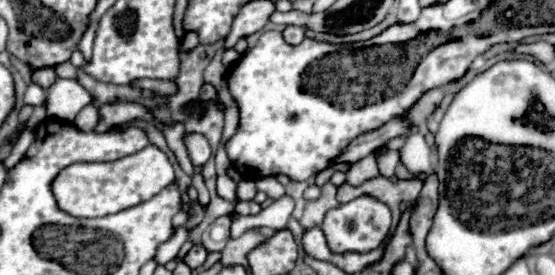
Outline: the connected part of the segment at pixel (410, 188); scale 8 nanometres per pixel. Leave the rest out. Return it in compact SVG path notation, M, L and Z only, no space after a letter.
M374 177L366 183L362 183L360 187L352 187L348 183L338 187L338 195L360 195L360 193L372 193L372 197L380 197L380 201L384 201L390 211L392 211L392 229L398 225L400 219L400 205L402 203L412 203L412 199L416 199L416 195L422 189L422 181L420 179L410 179L410 181L390 181L386 177Z

